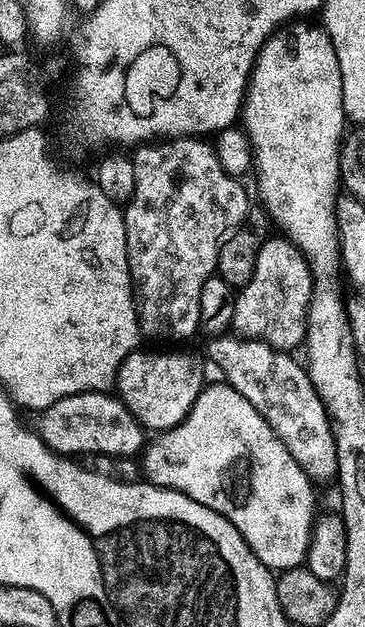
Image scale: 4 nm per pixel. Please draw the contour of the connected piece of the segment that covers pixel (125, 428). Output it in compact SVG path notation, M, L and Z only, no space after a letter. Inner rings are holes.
M86 390L55 400L36 415L35 434L47 449L62 456L96 454L137 456L146 445L146 431L140 422L131 416L125 403L109 392Z

